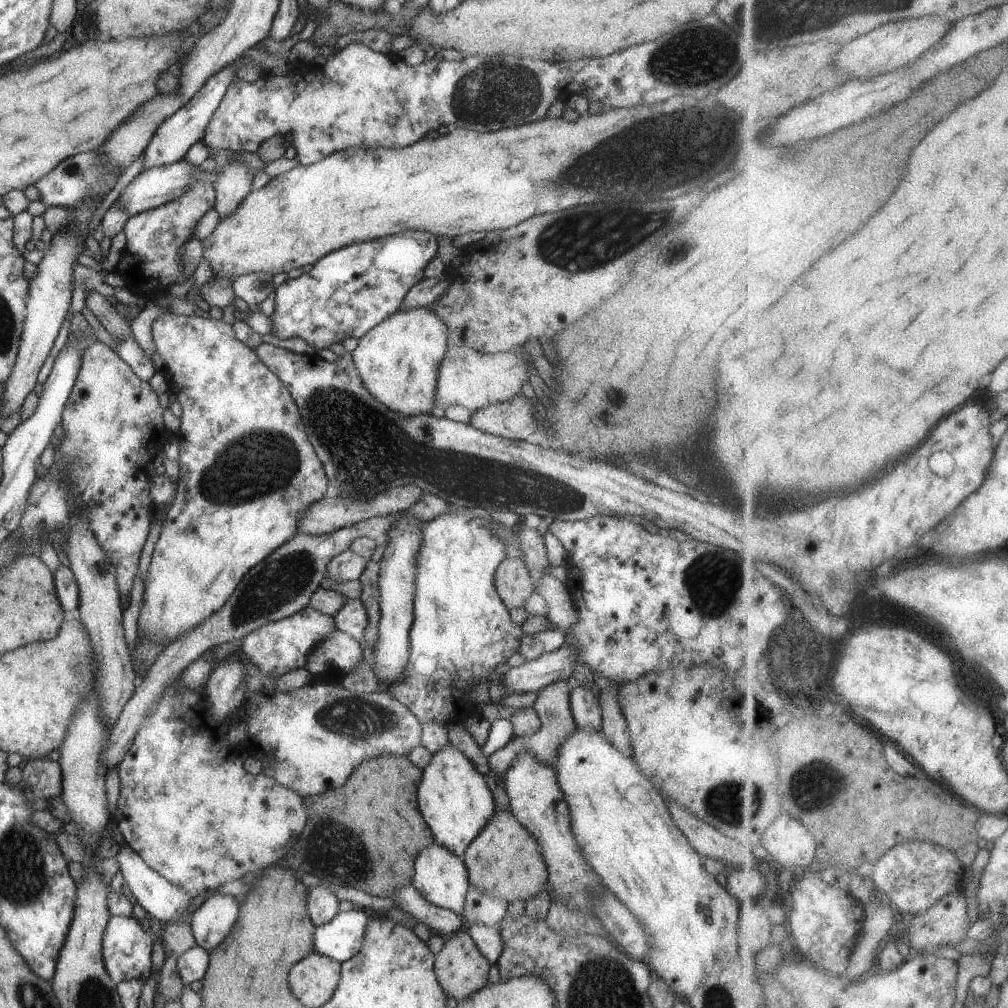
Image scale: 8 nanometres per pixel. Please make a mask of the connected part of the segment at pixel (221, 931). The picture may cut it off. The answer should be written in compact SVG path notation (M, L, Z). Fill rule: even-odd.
M212 895L191 918L196 946L213 951L228 935L239 915L239 900L232 895Z

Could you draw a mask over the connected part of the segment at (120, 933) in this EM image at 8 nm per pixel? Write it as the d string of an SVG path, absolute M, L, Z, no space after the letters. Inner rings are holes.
M112 915L107 922L103 939L102 954L103 961L112 982L118 983L142 979L148 980L152 973L152 935L149 929L144 928L140 921L134 916Z

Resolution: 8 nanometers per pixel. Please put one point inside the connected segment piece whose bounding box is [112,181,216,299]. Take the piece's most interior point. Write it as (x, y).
(156, 237)

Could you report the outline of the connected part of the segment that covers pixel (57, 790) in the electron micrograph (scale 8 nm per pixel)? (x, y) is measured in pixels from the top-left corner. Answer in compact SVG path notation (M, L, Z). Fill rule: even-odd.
M49 757L41 759L29 759L23 763L22 781L27 785L28 797L31 798L54 798L61 796L62 771L58 761Z

